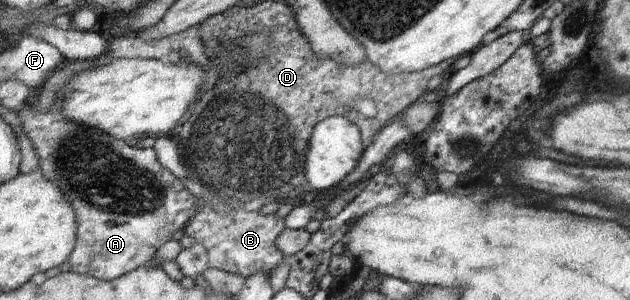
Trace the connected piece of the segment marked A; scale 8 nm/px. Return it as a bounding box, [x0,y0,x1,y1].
[18,101,199,280]

